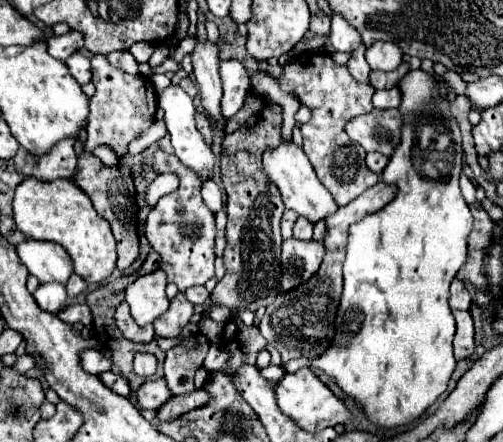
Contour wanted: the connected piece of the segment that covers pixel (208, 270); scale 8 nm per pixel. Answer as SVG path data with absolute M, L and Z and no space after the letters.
M163 151L155 153L153 167L157 173L177 173L181 185L171 195L159 199L147 217L145 235L151 247L161 255L161 269L167 273L169 283L175 283L179 291L185 291L193 285L205 285L215 275L215 215L201 199L201 181L191 169L185 169L185 165L181 165L175 155L167 155Z

